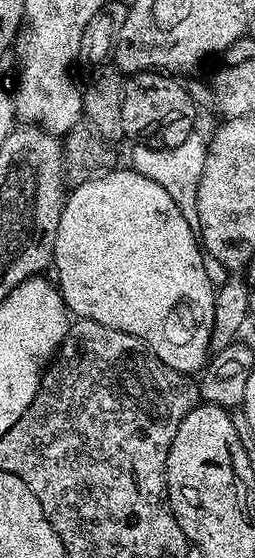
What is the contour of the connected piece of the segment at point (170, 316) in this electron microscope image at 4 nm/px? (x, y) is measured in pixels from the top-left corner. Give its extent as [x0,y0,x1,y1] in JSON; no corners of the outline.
[52,167,217,375]

